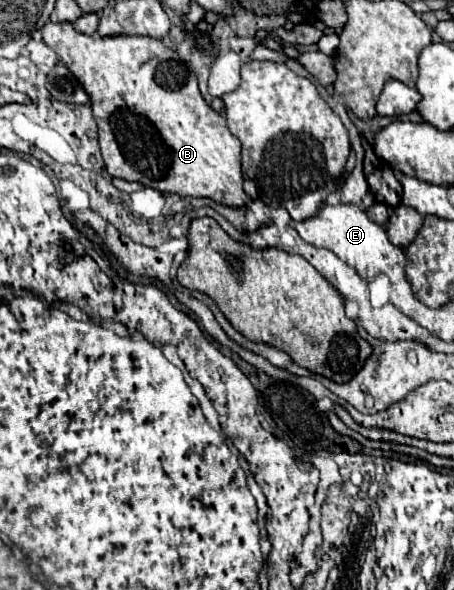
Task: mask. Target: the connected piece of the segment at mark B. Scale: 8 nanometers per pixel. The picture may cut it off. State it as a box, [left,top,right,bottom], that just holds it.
[41,23,249,207]

